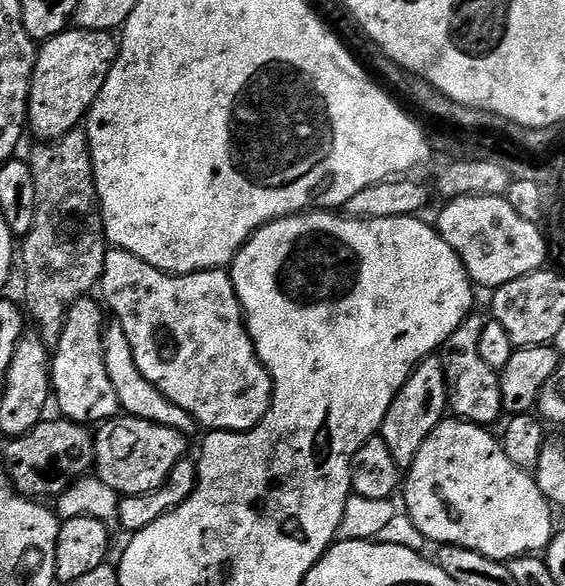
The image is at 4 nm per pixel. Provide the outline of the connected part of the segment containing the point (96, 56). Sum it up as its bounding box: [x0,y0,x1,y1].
[27,29,117,141]

